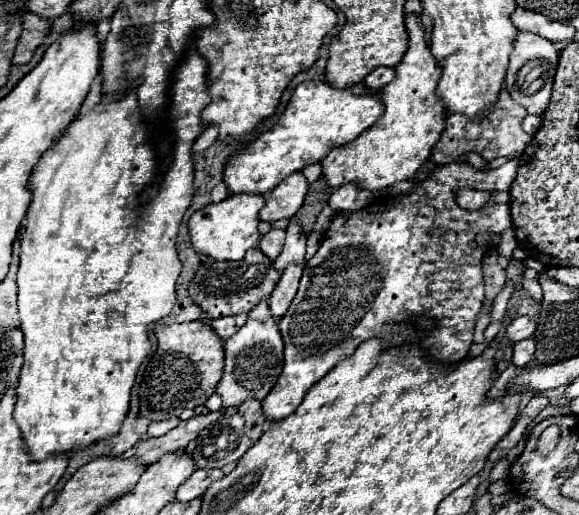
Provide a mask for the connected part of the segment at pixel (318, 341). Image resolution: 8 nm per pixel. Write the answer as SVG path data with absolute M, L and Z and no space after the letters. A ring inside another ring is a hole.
M460 157L448 165L440 165L426 181L418 183L410 195L388 197L388 201L398 203L370 203L366 209L334 215L320 249L304 265L300 289L290 303L286 317L280 321L280 333L284 339L284 369L266 401L262 401L264 417L276 423L292 415L302 403L306 391L368 339L384 339L396 347L418 345L426 357L438 363L462 361L470 351L476 315L484 299L480 261L490 247L490 237L510 229L512 219L510 207L500 203L488 203L478 211L460 209L456 193L464 187L478 191L508 191L516 177L516 169L518 161L510 159L502 167L484 173L470 167L464 157ZM416 317L432 319L434 327L416 327Z

